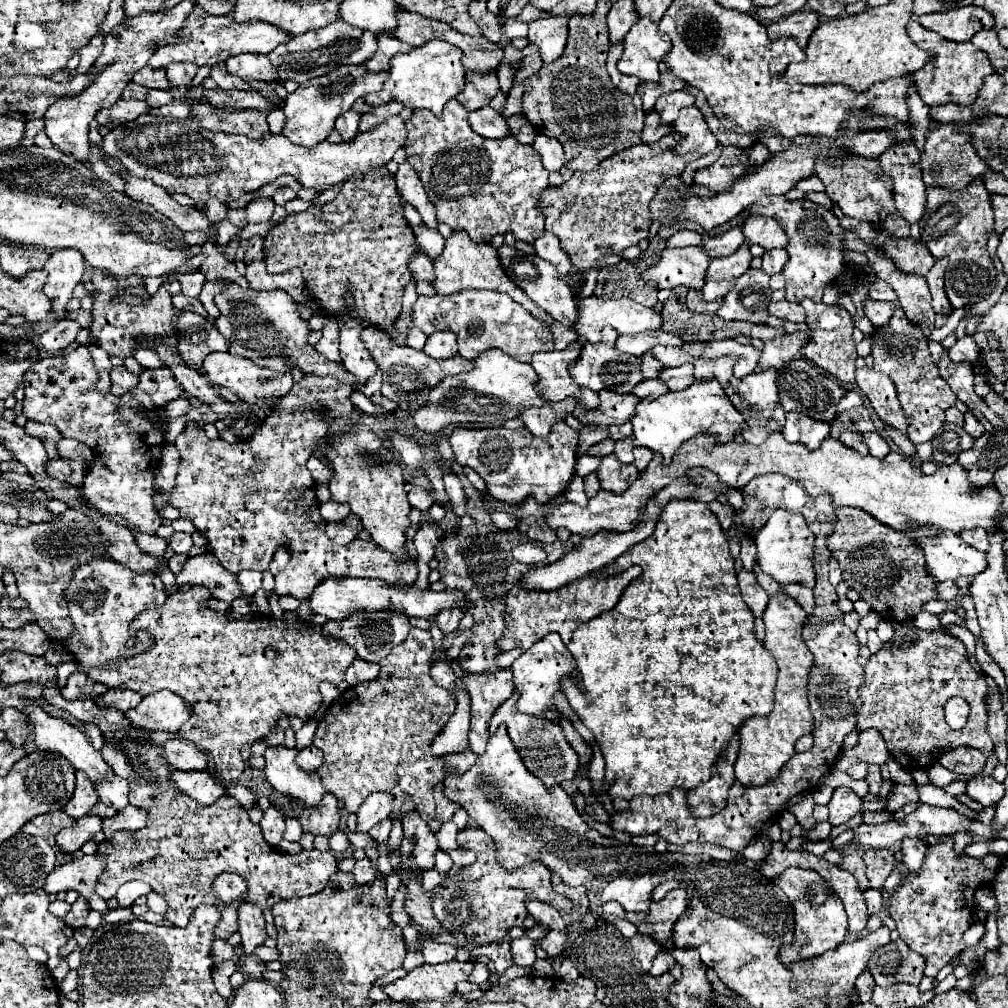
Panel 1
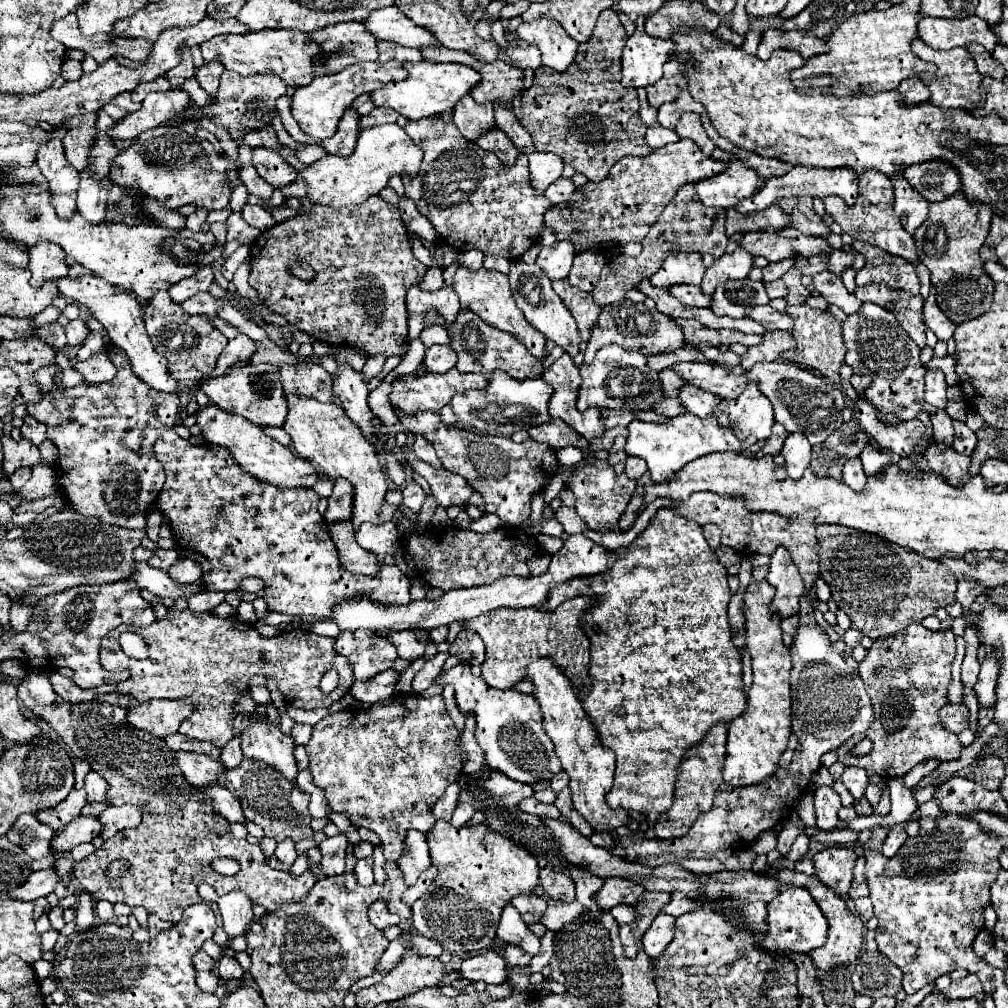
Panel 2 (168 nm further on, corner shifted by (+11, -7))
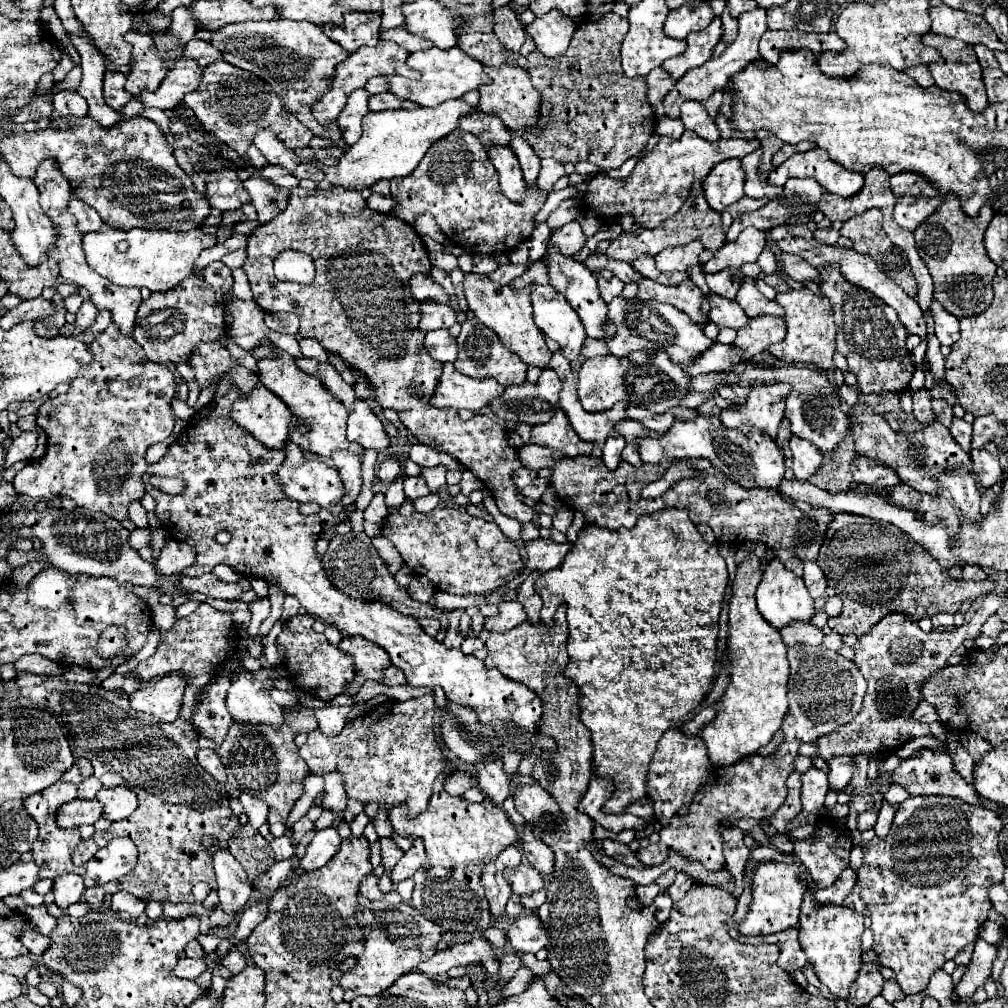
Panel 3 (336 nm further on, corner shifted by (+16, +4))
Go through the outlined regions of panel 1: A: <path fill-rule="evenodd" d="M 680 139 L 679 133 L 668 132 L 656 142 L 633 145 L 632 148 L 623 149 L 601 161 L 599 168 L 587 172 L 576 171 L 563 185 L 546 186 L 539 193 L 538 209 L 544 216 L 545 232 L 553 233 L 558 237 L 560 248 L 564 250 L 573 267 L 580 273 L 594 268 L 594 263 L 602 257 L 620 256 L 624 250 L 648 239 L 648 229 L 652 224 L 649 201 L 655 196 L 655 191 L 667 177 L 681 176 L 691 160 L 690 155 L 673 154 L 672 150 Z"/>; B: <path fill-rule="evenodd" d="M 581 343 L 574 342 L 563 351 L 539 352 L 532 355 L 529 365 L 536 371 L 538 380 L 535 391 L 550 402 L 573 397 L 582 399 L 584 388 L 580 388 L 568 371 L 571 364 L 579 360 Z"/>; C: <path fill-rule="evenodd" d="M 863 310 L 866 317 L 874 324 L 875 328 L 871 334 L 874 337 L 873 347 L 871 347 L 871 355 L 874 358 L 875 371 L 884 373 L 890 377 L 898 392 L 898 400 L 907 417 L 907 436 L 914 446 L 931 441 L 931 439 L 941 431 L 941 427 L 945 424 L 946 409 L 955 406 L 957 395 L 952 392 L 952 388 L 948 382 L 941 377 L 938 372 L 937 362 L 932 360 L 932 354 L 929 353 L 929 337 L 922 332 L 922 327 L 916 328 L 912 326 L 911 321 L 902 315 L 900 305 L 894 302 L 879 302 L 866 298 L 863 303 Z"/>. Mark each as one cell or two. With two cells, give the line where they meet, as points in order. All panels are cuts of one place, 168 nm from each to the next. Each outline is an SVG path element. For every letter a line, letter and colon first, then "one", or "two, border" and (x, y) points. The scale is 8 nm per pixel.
A: one
B: one
C: two, border (899, 309), (890, 317), (886, 324), (875, 327)

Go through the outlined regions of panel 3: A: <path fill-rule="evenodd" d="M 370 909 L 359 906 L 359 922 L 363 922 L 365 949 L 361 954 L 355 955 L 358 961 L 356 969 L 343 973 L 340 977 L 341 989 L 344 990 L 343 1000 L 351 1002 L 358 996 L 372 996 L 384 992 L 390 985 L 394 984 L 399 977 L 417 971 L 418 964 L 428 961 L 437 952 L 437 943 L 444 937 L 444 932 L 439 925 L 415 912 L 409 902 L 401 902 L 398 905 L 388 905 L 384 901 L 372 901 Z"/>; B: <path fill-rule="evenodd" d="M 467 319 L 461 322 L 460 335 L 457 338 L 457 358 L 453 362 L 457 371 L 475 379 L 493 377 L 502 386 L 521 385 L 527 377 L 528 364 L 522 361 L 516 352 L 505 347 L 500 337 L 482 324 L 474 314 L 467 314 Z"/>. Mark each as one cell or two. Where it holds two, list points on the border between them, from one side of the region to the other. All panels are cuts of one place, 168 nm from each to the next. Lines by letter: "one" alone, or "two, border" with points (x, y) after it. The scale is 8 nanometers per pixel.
A: one
B: one

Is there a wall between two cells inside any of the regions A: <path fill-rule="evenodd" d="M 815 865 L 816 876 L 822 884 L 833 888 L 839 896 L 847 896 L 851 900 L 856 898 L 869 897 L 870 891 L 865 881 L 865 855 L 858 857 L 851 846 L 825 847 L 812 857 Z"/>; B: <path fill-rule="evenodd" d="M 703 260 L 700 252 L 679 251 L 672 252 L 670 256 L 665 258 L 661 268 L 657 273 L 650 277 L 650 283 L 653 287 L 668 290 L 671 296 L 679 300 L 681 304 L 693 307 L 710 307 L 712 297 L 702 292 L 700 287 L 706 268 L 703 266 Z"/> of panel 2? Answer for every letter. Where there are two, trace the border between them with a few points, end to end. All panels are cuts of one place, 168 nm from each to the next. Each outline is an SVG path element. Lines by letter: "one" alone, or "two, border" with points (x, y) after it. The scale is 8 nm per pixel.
A: two, border (858, 857), (853, 866), (852, 880), (847, 893)
B: two, border (699, 286), (684, 283), (674, 284), (667, 289)

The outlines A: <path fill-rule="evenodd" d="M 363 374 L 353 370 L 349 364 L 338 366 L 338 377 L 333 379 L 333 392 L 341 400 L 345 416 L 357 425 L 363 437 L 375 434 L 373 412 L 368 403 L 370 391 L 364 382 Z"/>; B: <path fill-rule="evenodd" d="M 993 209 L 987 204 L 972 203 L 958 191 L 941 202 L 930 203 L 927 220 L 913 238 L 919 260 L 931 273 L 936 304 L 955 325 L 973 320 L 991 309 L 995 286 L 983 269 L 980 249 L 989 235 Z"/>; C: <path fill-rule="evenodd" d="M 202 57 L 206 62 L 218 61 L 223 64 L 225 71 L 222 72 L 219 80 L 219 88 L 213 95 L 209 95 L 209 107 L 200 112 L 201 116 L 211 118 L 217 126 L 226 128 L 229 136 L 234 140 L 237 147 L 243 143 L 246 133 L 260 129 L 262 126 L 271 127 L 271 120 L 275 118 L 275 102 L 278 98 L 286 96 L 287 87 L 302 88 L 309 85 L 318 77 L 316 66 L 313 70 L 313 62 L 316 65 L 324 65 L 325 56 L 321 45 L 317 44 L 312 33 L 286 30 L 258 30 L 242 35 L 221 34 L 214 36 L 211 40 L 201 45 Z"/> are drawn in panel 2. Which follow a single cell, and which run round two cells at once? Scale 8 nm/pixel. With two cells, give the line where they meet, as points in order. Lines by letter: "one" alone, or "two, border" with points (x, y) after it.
A: one
B: one
C: two, border (225, 69), (236, 71), (242, 75), (272, 73), (288, 85)

